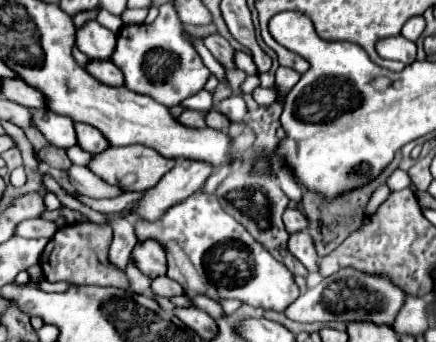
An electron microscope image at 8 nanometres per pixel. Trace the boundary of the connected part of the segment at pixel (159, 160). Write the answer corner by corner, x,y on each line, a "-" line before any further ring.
134,144
134,146
126,146
126,148
106,148
106,152
94,154
92,162
90,162
90,170
94,170
98,176
102,176
106,182
110,184
118,184
124,190
136,190
142,192
146,188
152,188
154,184
158,184
158,180
174,166
174,160
166,160
164,156
158,156
158,152
154,152
152,148

